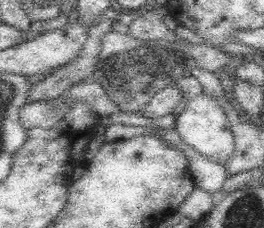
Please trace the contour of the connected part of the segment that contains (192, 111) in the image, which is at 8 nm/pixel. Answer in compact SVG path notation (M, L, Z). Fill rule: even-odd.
M204 92L196 95L178 110L174 131L183 144L189 145L195 151L205 157L216 161L219 165L225 165L235 150L235 136L231 131L227 114L221 107L218 99Z

